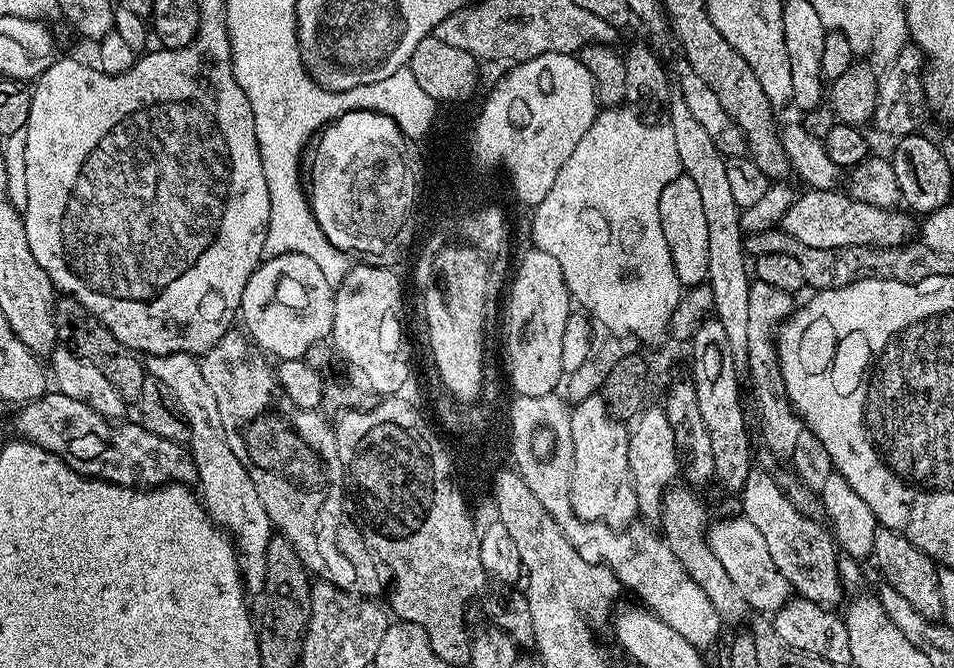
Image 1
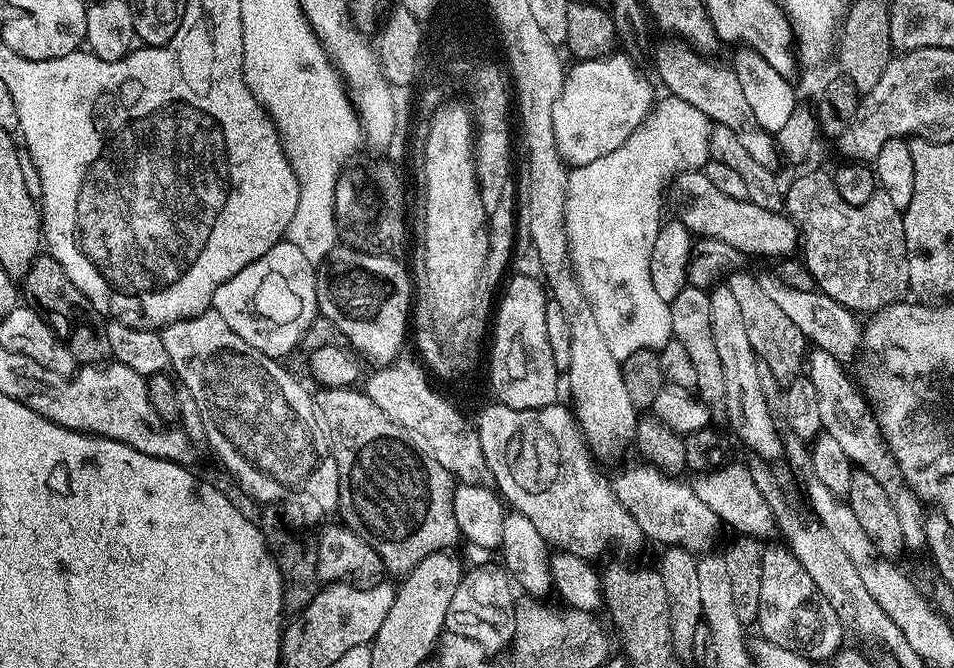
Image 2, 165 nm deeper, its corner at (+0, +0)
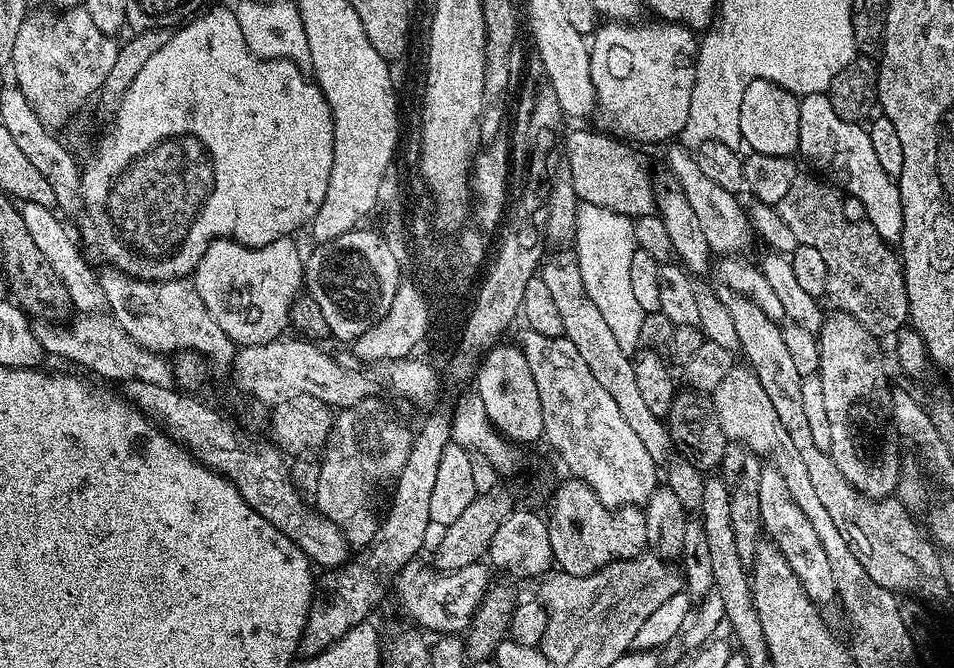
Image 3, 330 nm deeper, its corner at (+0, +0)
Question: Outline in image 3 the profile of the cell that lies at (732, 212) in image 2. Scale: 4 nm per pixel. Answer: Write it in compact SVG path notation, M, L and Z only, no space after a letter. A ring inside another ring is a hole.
M569 131L571 154L568 163L567 179L572 181L577 201L593 204L605 212L617 212L619 216L637 218L650 215L656 207L654 187L648 181L640 160L625 143L617 142L611 135L599 136L596 132Z

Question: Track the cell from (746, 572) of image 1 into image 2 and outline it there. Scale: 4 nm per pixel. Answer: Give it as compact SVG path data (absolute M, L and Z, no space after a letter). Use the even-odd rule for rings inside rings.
M641 464L620 475L612 489L616 499L629 514L638 522L641 535L648 537L665 547L685 547L693 553L700 551L712 540L716 532L717 521L709 518L700 524L704 533L699 536L698 522L702 505L695 489L690 485L682 484L675 477L660 472L649 464Z

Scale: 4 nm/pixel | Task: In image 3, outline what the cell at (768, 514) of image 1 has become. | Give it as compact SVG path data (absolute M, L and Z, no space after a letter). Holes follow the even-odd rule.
M560 256L557 260L551 258L543 261L538 275L544 280L546 290L550 290L554 298L554 306L558 306L558 314L562 314L562 326L564 336L568 337L586 362L587 369L594 374L595 381L602 386L614 398L623 421L638 434L639 441L646 446L650 457L656 461L661 459L660 452L669 451L670 441L668 439L668 425L663 419L650 414L642 394L638 390L638 382L634 382L634 360L629 353L623 352L614 342L614 334L610 334L610 326L606 326L606 320L594 306L594 302L586 294L586 286L582 282L580 267L573 259Z

